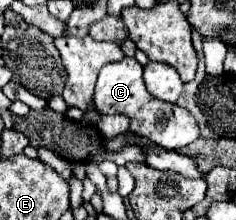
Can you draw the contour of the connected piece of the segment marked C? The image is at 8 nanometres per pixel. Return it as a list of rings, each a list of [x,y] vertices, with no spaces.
[[[123,58],[119,62],[105,64],[99,70],[93,100],[99,114],[125,114],[129,118],[129,132],[147,138],[161,148],[179,150],[199,138],[199,126],[185,108],[157,100],[147,92],[143,84],[143,66],[135,58]]]

